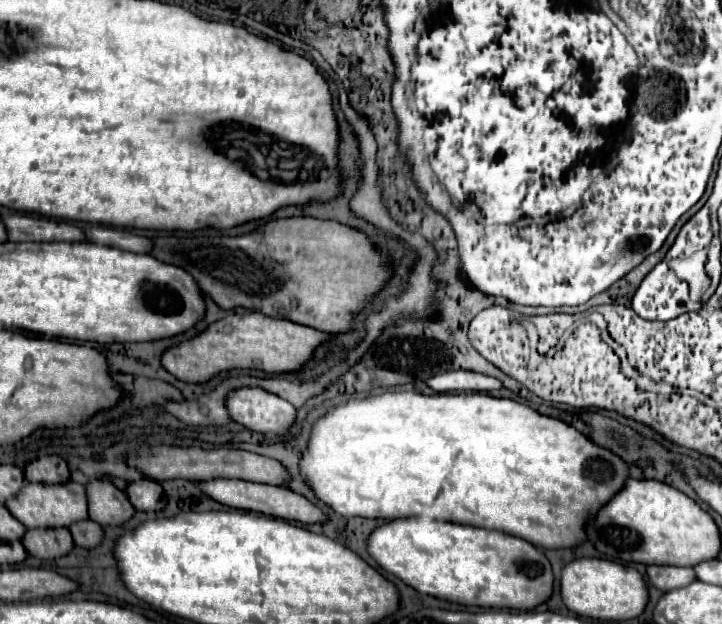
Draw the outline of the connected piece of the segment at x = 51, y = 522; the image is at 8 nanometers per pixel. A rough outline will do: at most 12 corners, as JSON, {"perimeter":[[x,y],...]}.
{"perimeter":[[24,483],[8,511],[26,527],[88,519],[80,483]]}

